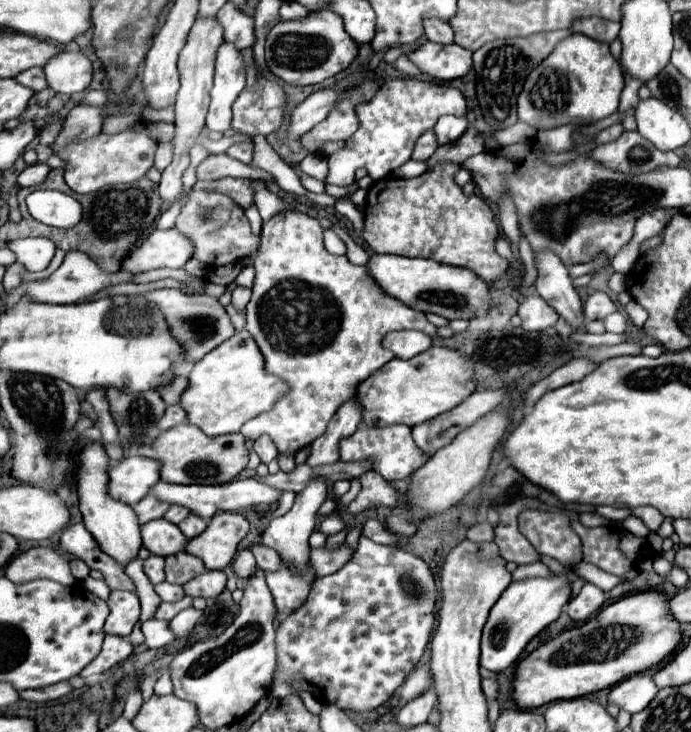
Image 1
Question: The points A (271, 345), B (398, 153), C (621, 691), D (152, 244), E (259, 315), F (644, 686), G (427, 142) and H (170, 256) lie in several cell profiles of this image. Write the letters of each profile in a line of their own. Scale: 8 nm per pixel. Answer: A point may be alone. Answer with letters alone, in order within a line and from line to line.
A E
B
C F
D H
G

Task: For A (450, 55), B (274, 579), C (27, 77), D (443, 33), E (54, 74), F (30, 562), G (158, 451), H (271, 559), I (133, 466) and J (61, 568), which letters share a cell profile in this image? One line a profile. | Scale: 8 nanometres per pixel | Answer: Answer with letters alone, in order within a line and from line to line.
A
B
C
D
E
F J
G
H
I

